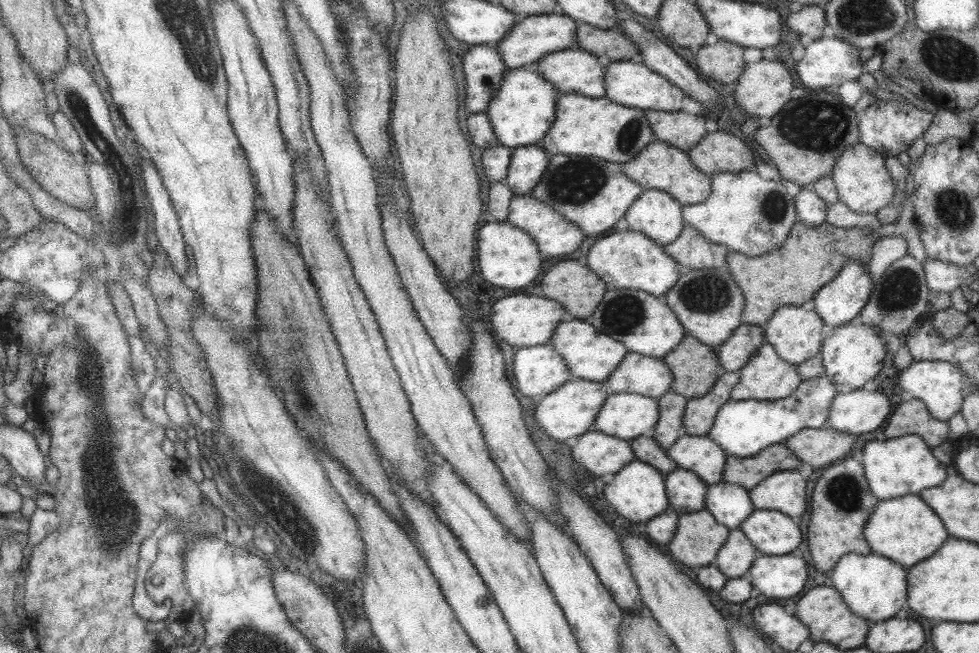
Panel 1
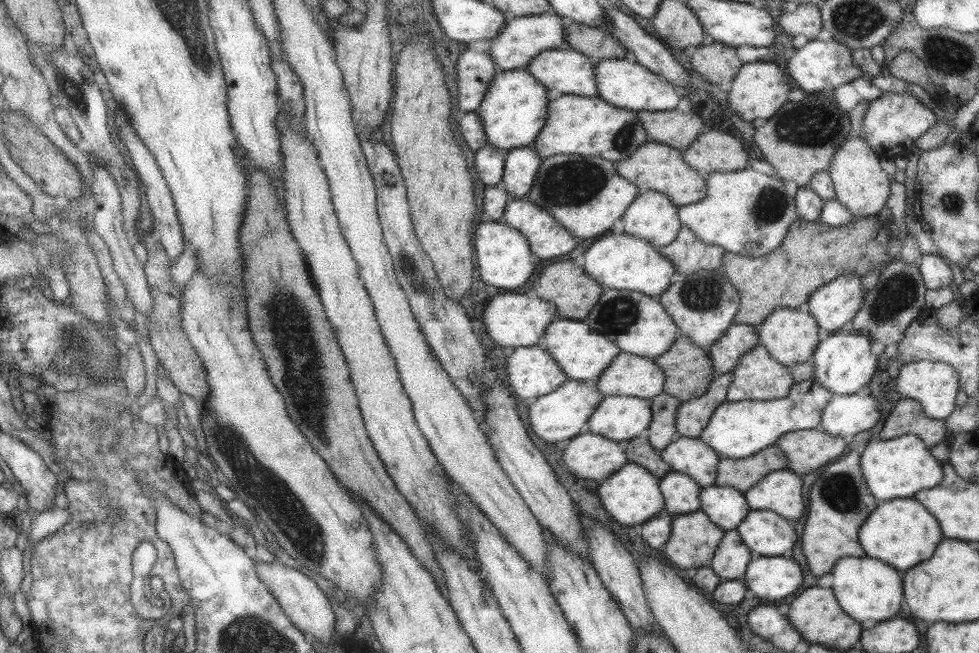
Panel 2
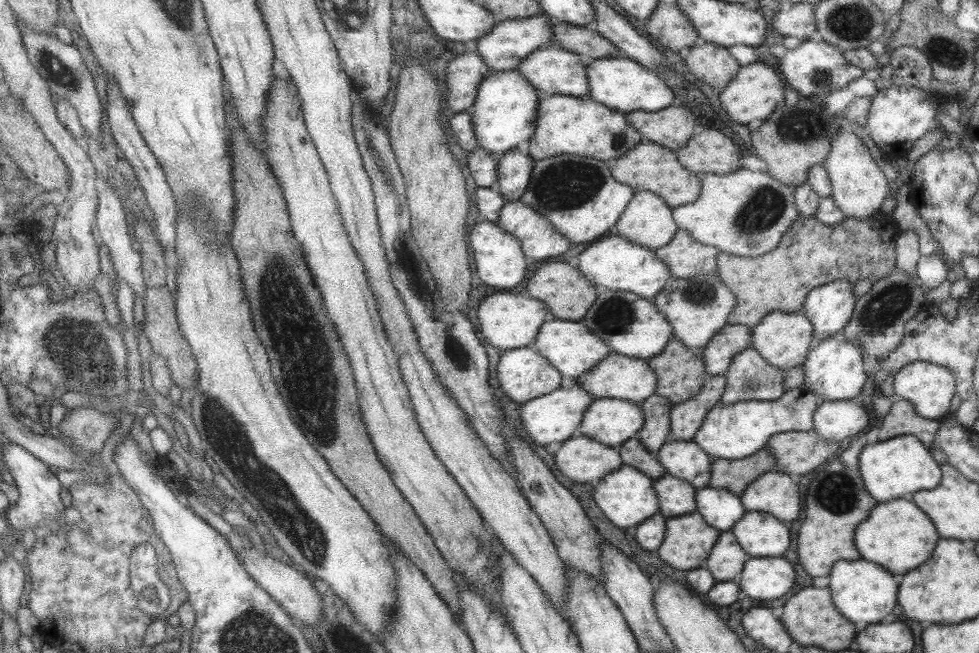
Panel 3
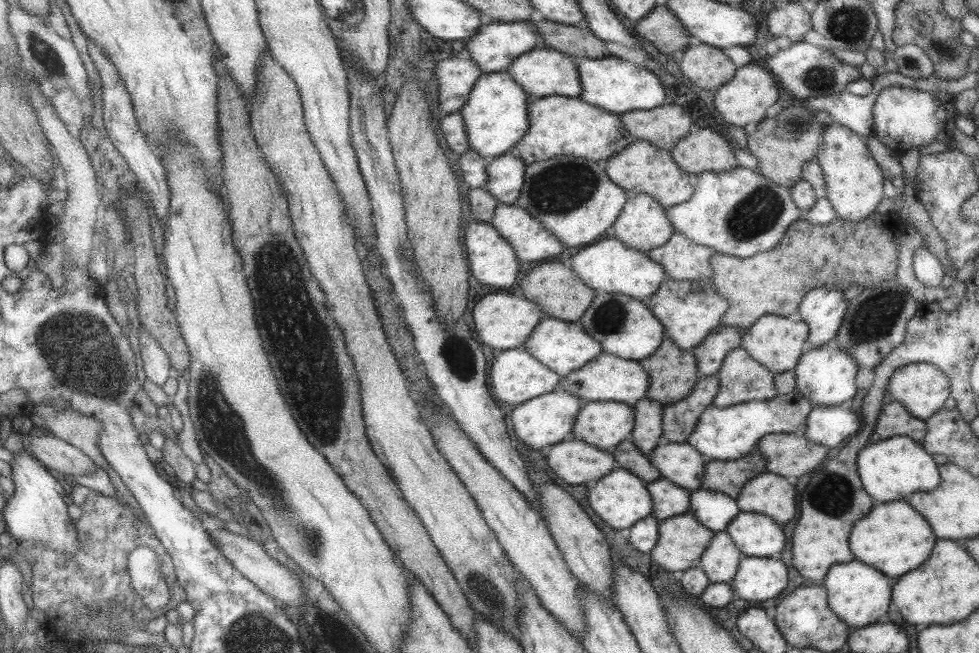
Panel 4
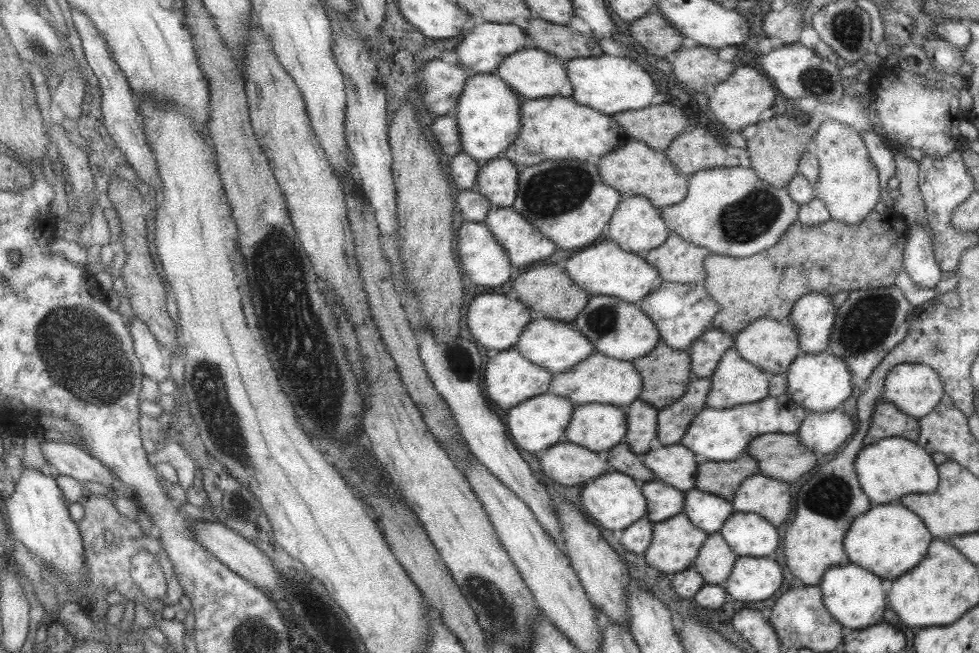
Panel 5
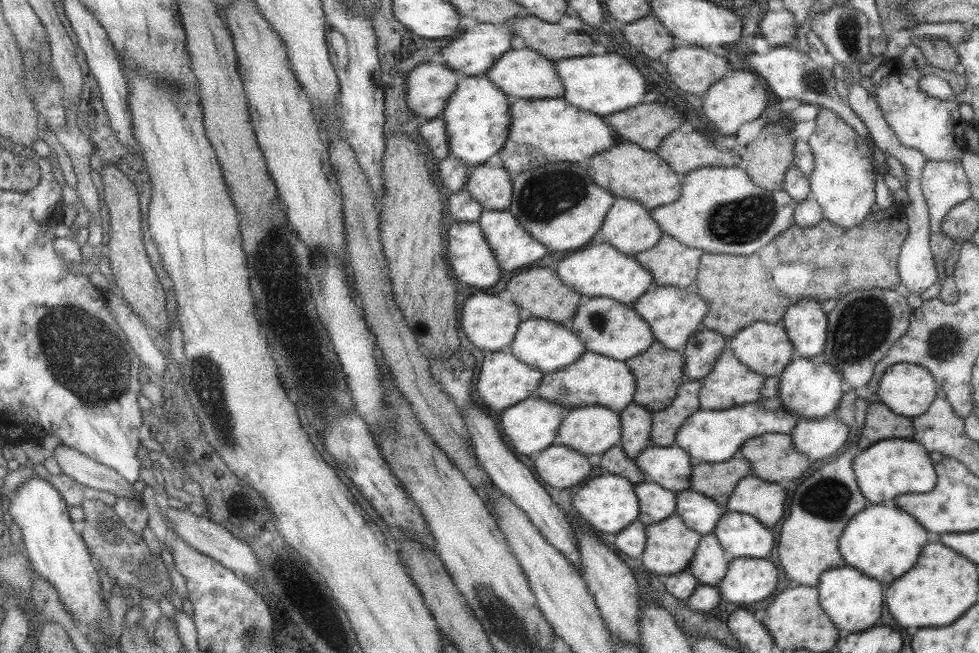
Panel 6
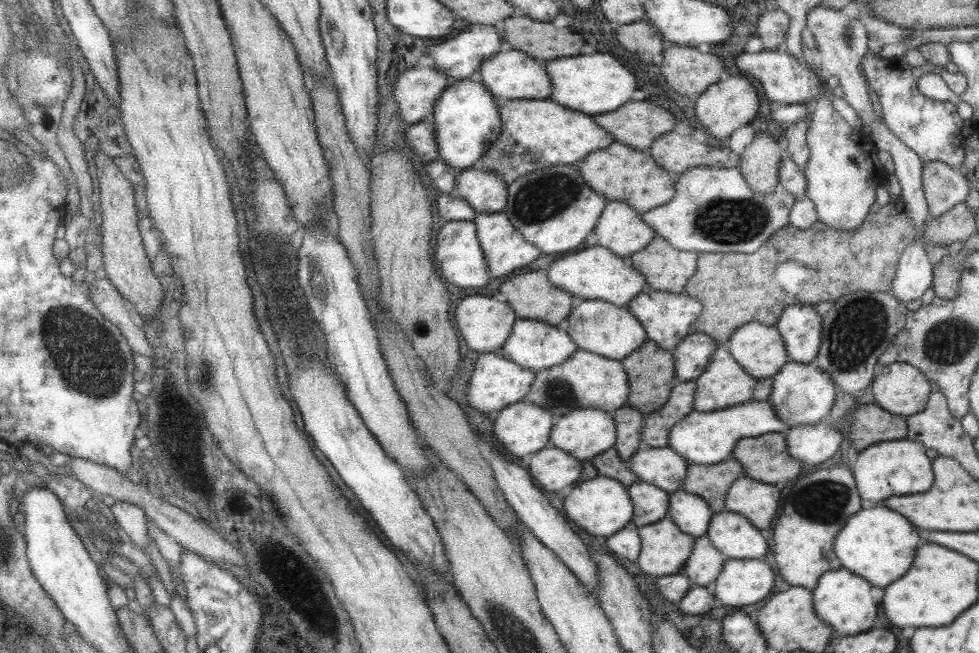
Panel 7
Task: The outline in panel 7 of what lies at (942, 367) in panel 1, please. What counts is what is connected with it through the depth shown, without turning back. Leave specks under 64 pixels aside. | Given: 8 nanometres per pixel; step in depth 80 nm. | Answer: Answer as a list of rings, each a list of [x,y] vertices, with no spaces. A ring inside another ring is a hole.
[[[907,363],[879,366],[871,381],[874,403],[897,416],[921,412],[931,392],[928,378]]]

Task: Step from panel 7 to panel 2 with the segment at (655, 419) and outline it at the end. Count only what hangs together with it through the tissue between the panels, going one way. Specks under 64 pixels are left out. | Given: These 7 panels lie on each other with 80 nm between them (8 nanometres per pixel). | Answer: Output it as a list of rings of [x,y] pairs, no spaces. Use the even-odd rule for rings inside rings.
[[[716,374],[707,385],[701,396],[682,401],[675,409],[676,436],[698,438],[703,427],[709,422],[711,413],[718,404],[725,401],[726,390],[731,382],[732,374]]]

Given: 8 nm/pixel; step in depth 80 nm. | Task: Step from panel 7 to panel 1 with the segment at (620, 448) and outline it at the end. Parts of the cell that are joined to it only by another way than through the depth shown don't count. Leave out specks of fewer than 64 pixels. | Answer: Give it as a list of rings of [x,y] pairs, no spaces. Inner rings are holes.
[[[668,390],[656,399],[659,418],[657,418],[657,427],[649,433],[655,442],[666,450],[681,435],[683,409],[687,398]]]

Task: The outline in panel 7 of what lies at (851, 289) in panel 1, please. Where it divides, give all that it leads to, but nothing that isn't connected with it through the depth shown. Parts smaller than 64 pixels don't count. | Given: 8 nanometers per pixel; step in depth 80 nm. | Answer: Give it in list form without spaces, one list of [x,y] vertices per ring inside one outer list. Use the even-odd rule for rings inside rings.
[[[791,304],[782,308],[774,324],[783,339],[789,361],[811,363],[820,343],[821,319],[811,304]]]

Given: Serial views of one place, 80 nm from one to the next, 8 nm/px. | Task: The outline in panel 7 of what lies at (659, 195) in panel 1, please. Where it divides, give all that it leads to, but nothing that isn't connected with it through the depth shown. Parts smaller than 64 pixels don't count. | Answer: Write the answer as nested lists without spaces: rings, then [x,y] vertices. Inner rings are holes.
[[[615,200],[607,201],[592,232],[596,236],[597,245],[625,259],[645,248],[656,236],[653,229],[641,220],[641,214]]]

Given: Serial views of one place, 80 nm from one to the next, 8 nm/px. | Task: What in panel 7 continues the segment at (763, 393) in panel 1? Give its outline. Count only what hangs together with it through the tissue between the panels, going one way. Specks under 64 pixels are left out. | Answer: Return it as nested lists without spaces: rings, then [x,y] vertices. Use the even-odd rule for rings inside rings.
[[[718,345],[711,354],[705,370],[693,380],[696,384],[693,393],[693,411],[711,412],[724,409],[750,400],[757,378],[747,374],[739,364],[733,360],[726,345]]]

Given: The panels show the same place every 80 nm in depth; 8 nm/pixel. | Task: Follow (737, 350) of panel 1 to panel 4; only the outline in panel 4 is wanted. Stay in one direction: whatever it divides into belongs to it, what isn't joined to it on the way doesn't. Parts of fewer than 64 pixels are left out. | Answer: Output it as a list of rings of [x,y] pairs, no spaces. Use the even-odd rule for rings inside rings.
[[[719,326],[707,333],[703,340],[691,348],[699,376],[714,375],[727,352],[740,346],[742,330],[737,327]]]

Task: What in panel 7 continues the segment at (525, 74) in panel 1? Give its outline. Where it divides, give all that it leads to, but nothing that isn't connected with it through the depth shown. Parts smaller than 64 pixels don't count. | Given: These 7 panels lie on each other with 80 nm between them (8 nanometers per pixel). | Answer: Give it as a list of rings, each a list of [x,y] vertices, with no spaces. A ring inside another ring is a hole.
[[[474,77],[455,80],[437,95],[431,117],[437,145],[437,159],[445,165],[463,170],[479,164],[485,150],[497,140],[501,121],[499,120],[496,99]]]

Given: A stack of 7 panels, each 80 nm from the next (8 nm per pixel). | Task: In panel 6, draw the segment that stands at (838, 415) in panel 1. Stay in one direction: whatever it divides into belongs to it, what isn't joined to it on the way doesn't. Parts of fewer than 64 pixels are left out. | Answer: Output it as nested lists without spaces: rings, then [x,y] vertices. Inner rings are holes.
[[[832,412],[821,419],[799,419],[792,428],[790,440],[796,451],[804,454],[810,462],[817,462],[817,460],[827,462],[827,458],[847,442],[847,432],[849,432],[847,426],[841,424]]]

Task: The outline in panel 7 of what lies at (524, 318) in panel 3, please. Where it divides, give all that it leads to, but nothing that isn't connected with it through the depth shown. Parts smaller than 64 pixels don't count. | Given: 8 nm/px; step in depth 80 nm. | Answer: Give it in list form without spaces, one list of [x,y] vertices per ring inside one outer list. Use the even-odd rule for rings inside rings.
[[[467,296],[458,301],[453,310],[453,320],[467,346],[476,353],[493,353],[505,342],[516,316],[511,307],[498,296]]]

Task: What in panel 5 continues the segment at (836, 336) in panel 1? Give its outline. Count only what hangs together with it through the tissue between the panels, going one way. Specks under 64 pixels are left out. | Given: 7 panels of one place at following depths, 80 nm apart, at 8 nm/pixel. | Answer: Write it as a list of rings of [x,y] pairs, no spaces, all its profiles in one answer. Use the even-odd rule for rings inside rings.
[[[825,350],[819,354],[797,354],[785,373],[785,393],[789,402],[809,412],[831,412],[834,408],[840,408],[851,394],[852,379],[846,364]]]

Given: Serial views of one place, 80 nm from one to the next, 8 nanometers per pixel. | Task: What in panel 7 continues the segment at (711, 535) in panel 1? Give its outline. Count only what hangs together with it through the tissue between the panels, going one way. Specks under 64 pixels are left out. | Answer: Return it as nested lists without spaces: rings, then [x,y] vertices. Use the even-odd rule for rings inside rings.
[[[666,516],[654,523],[637,527],[637,534],[640,540],[640,551],[635,560],[636,564],[641,573],[653,578],[681,572],[695,540],[694,536],[681,532]]]

